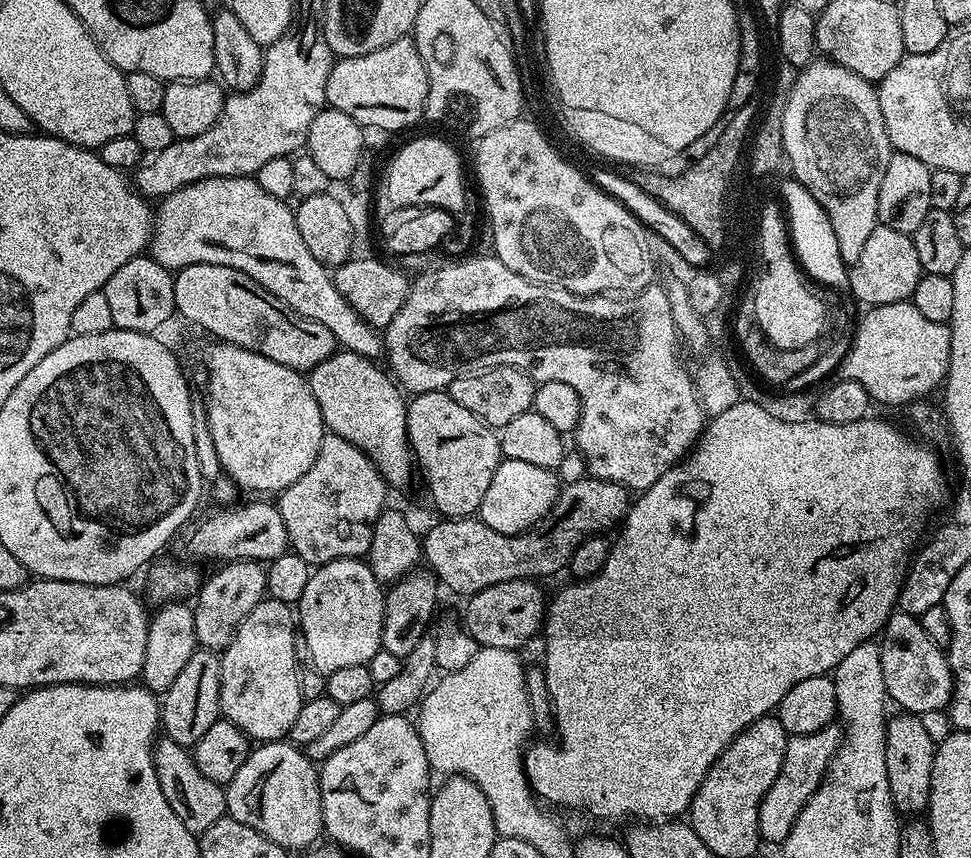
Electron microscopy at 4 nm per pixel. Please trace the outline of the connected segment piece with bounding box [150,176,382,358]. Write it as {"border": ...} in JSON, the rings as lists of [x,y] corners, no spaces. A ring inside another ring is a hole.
{"border":[[[231,176],[230,178],[206,178],[202,182],[194,182],[182,190],[174,190],[174,194],[163,197],[154,212],[150,255],[169,270],[179,270],[195,264],[217,264],[230,266],[258,282],[276,300],[290,306],[300,316],[310,318],[314,322],[322,322],[330,334],[334,334],[337,345],[341,349],[362,354],[369,358],[379,357],[382,352],[382,336],[375,328],[364,321],[338,294],[332,281],[332,272],[310,254],[306,242],[302,242],[302,234],[298,230],[296,214],[291,203],[274,198],[274,194],[266,194],[262,186],[251,176]]]}

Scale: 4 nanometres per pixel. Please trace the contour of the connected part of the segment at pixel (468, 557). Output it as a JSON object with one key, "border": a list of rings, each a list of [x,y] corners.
{"border":[[[583,479],[565,483],[552,509],[533,528],[513,536],[490,530],[479,518],[441,519],[441,524],[434,525],[422,536],[422,556],[426,564],[428,560],[427,567],[443,587],[445,584],[461,598],[486,590],[486,586],[498,586],[498,582],[539,581],[540,576],[563,573],[574,550],[578,550],[587,536],[615,529],[628,515],[630,507],[629,489],[605,480]]]}

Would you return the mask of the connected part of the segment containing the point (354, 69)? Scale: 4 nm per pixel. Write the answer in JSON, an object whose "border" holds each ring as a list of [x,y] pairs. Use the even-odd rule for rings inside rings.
{"border":[[[412,38],[395,40],[370,54],[337,59],[326,82],[327,107],[350,114],[350,118],[368,130],[381,128],[384,132],[400,132],[419,120],[423,121],[427,97],[426,66]]]}

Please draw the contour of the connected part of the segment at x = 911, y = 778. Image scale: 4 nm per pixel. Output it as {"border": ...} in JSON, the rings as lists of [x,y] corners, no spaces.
{"border":[[[896,714],[888,721],[886,730],[886,778],[890,782],[890,794],[896,804],[897,813],[904,818],[916,818],[927,813],[930,802],[930,774],[934,770],[937,741],[932,740],[928,728],[923,724],[921,717],[916,714]]]}

